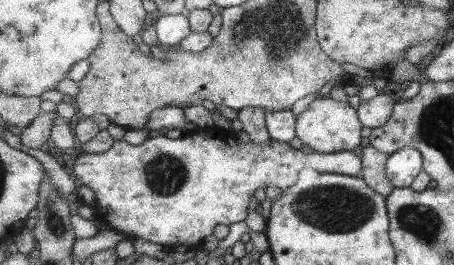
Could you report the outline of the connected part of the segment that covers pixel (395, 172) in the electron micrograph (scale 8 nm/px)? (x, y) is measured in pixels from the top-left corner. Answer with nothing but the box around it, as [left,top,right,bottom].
[387,147,423,188]

